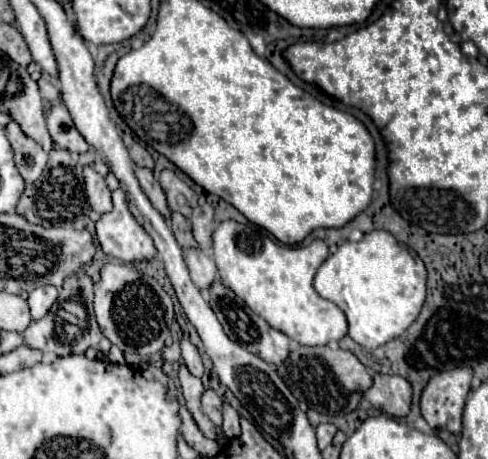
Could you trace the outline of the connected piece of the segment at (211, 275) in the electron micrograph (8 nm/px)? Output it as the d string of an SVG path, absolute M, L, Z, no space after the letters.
M193 247L193 249L187 249L183 257L185 257L185 265L189 269L191 281L199 289L209 289L211 283L217 279L217 267L215 267L215 261L211 259L211 255L201 251L199 247Z

